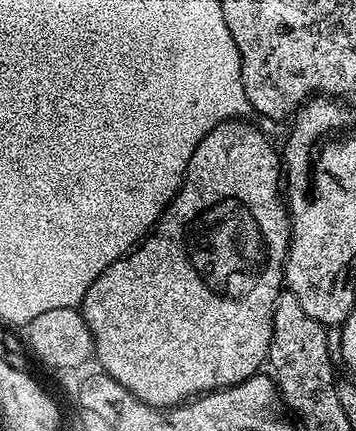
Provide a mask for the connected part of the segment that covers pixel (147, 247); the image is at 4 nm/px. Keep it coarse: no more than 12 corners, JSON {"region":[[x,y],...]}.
{"region":[[197,143],[85,291],[98,368],[170,411],[260,372],[285,285],[281,153]]}

